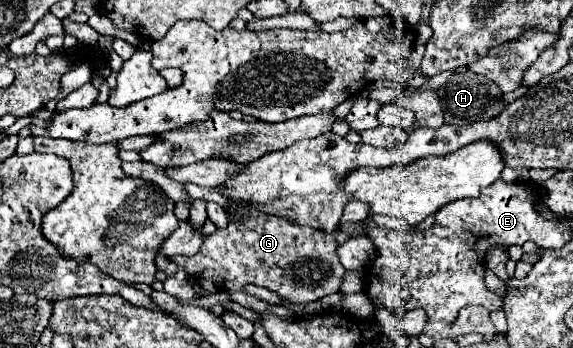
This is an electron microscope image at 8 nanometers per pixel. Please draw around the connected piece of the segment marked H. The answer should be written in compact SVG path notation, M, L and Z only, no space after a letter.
M459 70L437 90L437 94L441 98L441 108L445 112L445 124L453 124L453 126L465 126L471 122L491 120L505 108L503 98L501 98L503 92L491 80L487 80L485 76L473 74L471 70Z

